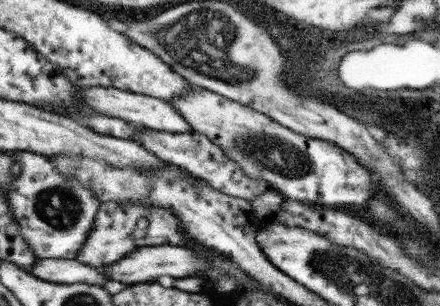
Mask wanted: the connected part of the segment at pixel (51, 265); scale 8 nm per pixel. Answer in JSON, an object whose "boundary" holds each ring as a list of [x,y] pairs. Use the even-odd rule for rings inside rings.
{"boundary":[[[38,259],[26,271],[38,280],[54,284],[84,283],[104,287],[107,281],[104,274],[100,274],[96,268],[90,268],[87,264],[72,259]]]}

